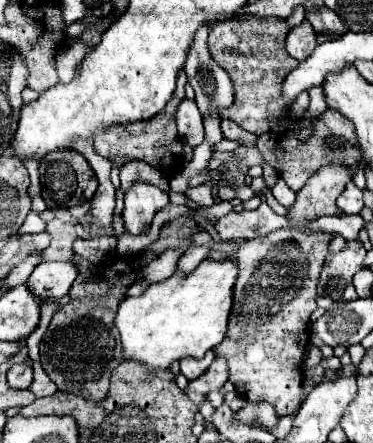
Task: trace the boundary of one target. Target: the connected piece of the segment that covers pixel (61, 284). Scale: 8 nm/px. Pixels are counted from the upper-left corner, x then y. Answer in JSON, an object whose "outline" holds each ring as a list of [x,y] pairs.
{"outline":[[[70,258],[68,260],[46,260],[34,268],[26,284],[30,292],[38,294],[42,300],[60,298],[68,294],[76,276],[78,276],[78,270]]]}

